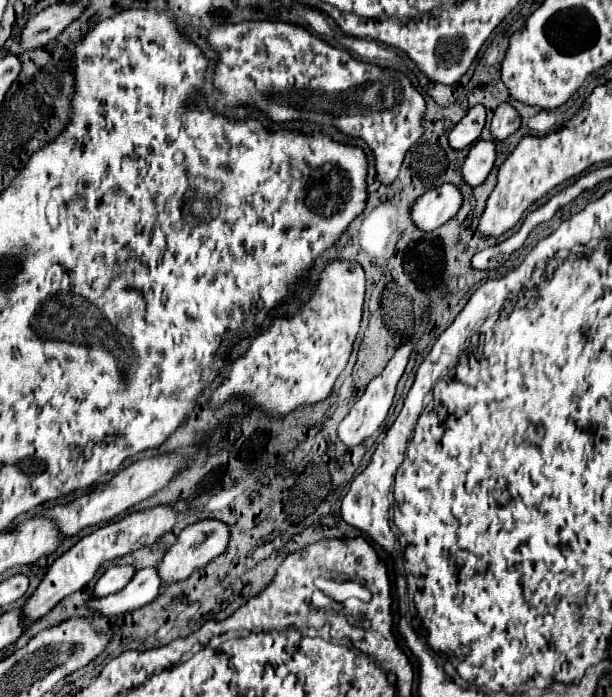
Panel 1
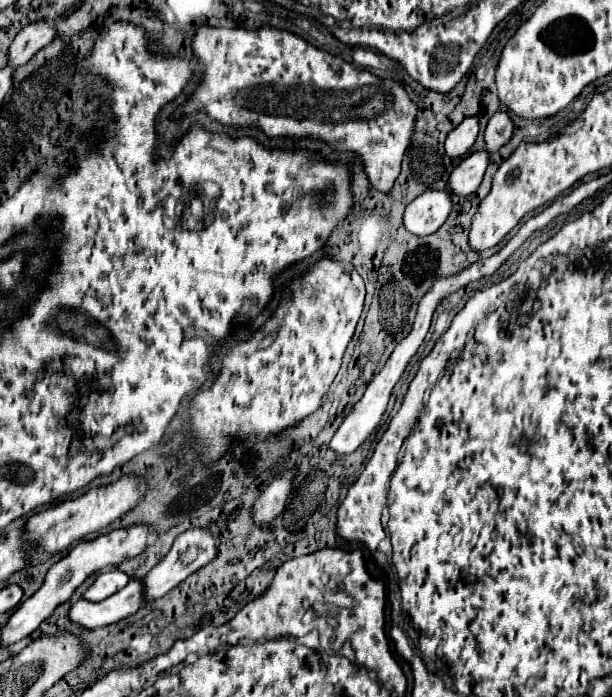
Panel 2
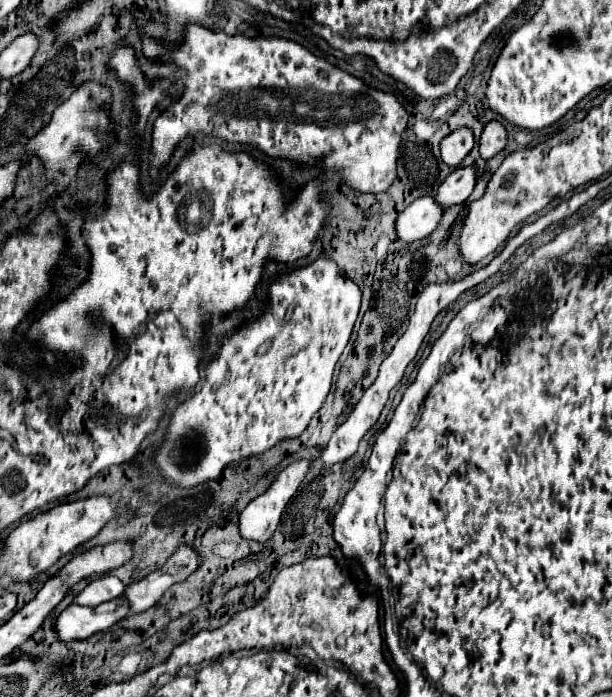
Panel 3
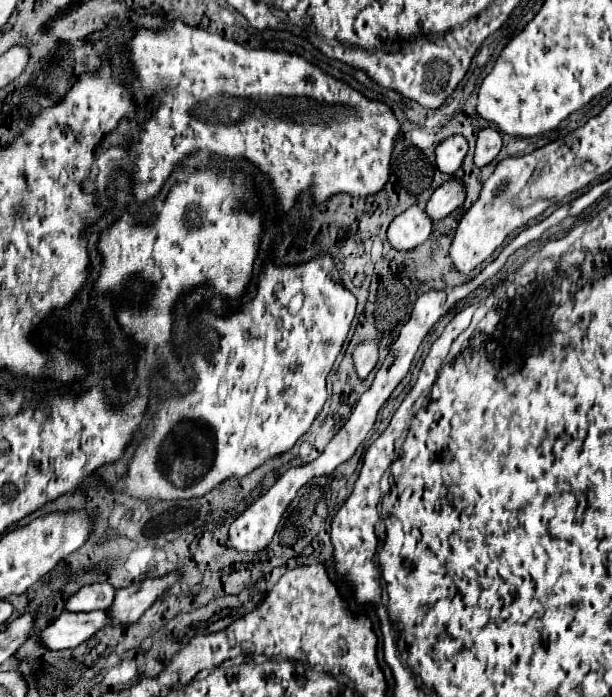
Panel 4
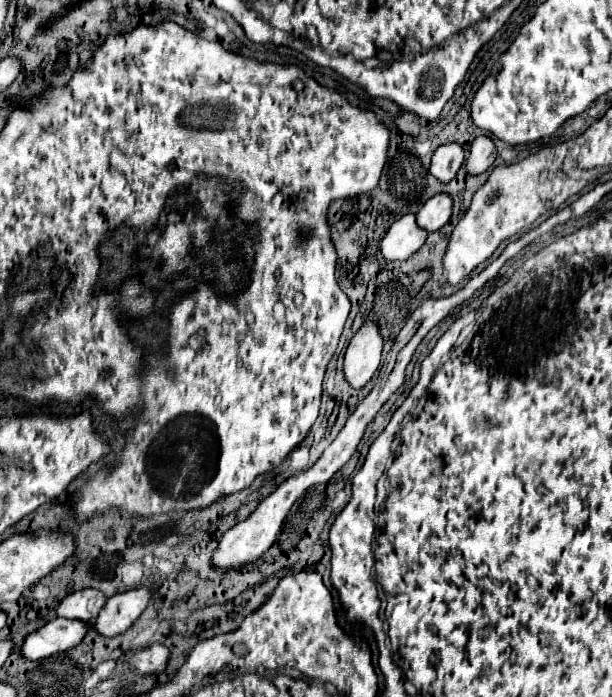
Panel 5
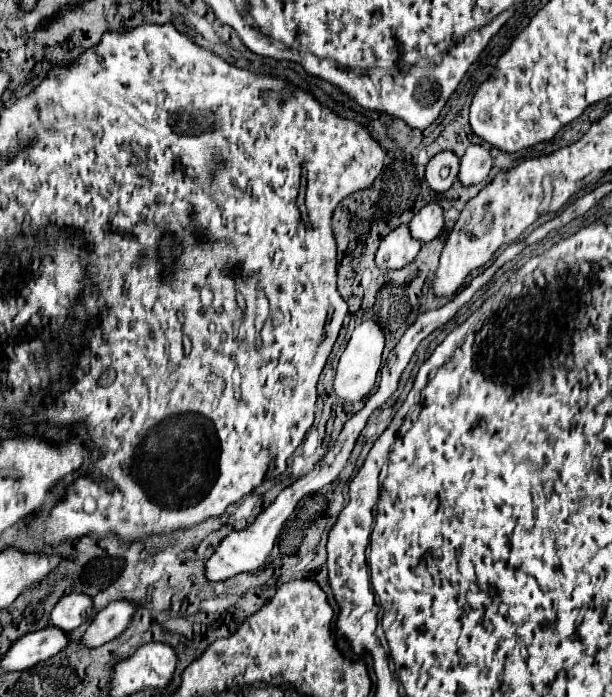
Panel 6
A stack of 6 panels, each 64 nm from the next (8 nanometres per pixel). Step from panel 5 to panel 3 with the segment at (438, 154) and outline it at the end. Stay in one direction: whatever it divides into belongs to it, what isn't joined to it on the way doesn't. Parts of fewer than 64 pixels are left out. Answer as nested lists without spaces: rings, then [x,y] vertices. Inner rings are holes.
[[[458,128],[440,142],[440,158],[446,166],[458,168],[458,164],[466,158],[472,146],[474,146],[472,132],[468,128]]]

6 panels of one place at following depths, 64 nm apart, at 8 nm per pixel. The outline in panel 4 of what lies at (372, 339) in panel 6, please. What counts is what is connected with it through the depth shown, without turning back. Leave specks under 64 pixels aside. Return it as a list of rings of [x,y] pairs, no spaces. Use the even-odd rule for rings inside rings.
[[[362,340],[362,342],[358,342],[354,346],[354,352],[352,352],[352,364],[354,364],[356,376],[360,380],[366,380],[366,376],[378,364],[378,342],[376,340]]]

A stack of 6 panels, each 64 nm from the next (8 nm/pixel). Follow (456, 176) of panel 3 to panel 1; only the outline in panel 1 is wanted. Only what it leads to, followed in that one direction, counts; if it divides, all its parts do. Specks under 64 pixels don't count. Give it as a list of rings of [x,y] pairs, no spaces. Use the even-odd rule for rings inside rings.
[[[478,140],[472,148],[470,148],[470,154],[466,156],[462,168],[460,168],[460,176],[462,176],[462,182],[470,188],[476,188],[480,186],[486,176],[490,174],[492,166],[494,166],[494,160],[496,160],[496,144],[492,140]]]

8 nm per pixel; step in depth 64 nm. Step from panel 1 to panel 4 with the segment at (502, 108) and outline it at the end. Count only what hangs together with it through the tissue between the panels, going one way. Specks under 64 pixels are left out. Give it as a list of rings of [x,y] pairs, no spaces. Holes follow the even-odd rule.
[[[490,128],[480,130],[474,148],[474,166],[484,168],[486,164],[490,164],[498,156],[500,148],[502,148],[502,136],[496,130]]]

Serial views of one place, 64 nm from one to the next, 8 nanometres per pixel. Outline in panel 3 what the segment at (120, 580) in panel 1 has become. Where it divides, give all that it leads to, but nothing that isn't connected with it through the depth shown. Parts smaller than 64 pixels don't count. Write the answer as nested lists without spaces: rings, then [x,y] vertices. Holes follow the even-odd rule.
[[[102,576],[102,578],[96,578],[92,580],[76,598],[72,604],[78,604],[78,606],[98,606],[98,604],[104,604],[104,602],[110,602],[114,598],[120,596],[120,592],[124,592],[124,584],[114,578],[114,576]]]

